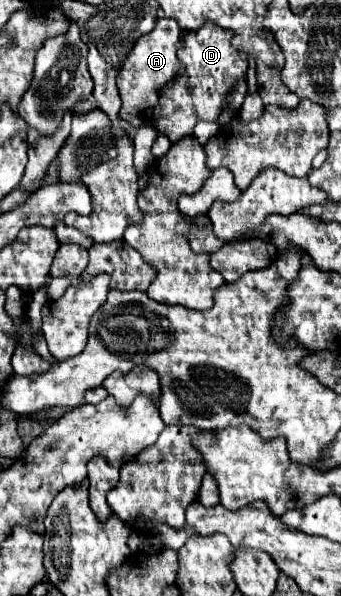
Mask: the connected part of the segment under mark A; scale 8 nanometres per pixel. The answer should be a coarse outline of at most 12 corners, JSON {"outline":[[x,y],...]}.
{"outline":[[173,19],[137,39],[119,75],[119,117],[151,121],[159,89],[181,73]]}

